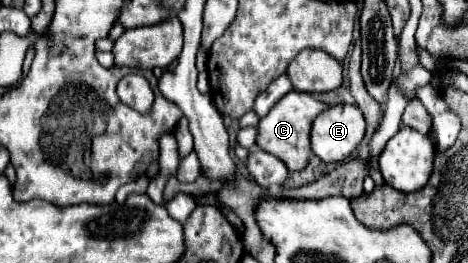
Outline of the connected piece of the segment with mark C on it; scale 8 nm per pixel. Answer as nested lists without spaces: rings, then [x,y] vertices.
[[[289,91],[283,99],[279,99],[279,103],[259,121],[259,135],[257,135],[257,145],[279,157],[289,171],[301,171],[307,167],[309,163],[309,155],[311,155],[311,125],[315,121],[315,117],[319,113],[323,113],[329,105],[325,105],[323,101],[315,99],[313,95],[307,93],[299,93],[299,91]]]

